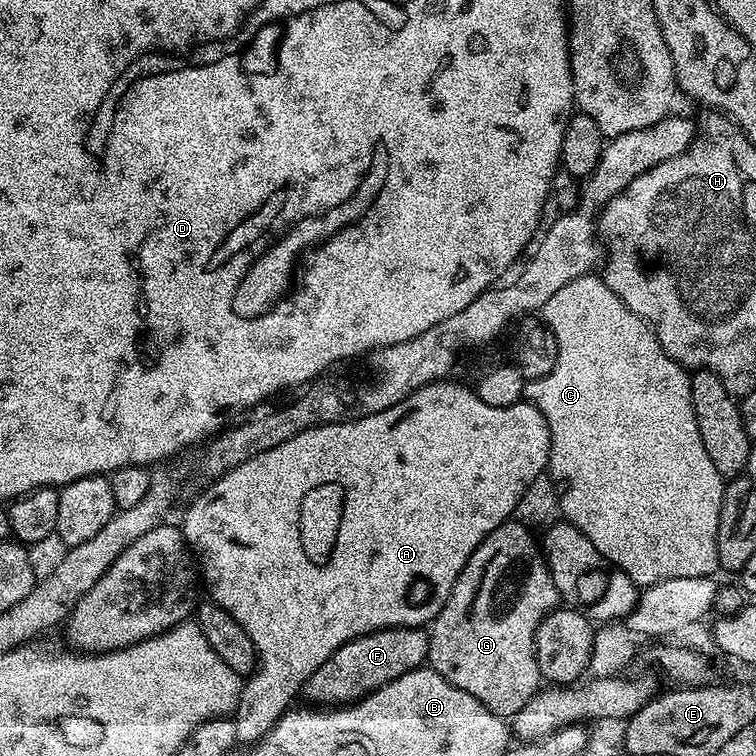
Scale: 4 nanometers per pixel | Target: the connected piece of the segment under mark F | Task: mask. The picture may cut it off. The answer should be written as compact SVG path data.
M423 627L419 628L383 628L370 634L362 634L334 650L314 674L304 683L302 696L305 696L307 703L312 706L343 706L355 704L356 701L364 699L374 690L378 690L384 684L389 684L394 678L398 678L407 672L413 672L421 667L428 658L428 633Z

